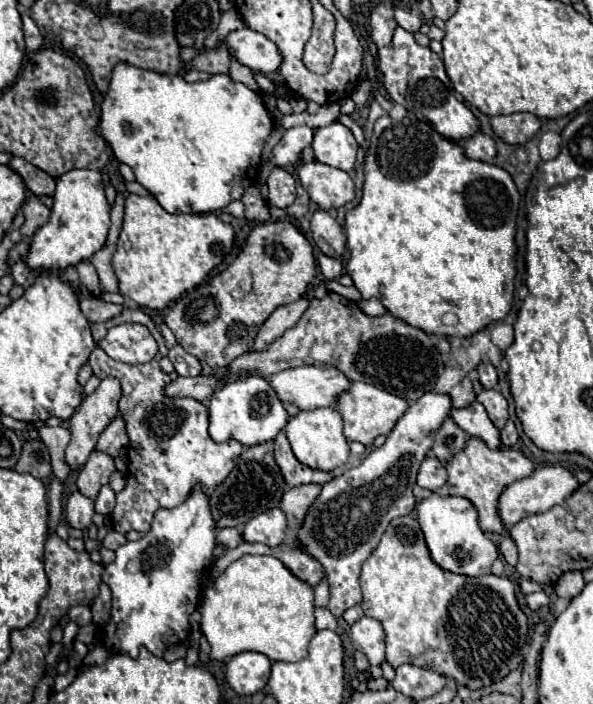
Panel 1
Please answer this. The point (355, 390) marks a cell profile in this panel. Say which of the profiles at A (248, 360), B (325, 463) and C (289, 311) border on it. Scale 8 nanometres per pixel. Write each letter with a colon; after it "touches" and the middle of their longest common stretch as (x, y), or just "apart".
A: touches (383, 390)
B: touches (343, 424)
C: apart

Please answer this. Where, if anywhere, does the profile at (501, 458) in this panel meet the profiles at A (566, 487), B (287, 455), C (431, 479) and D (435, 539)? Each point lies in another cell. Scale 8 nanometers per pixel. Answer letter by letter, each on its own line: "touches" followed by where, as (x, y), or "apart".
A: touches (503, 490)
B: apart
C: touches (446, 472)
D: touches (475, 509)

